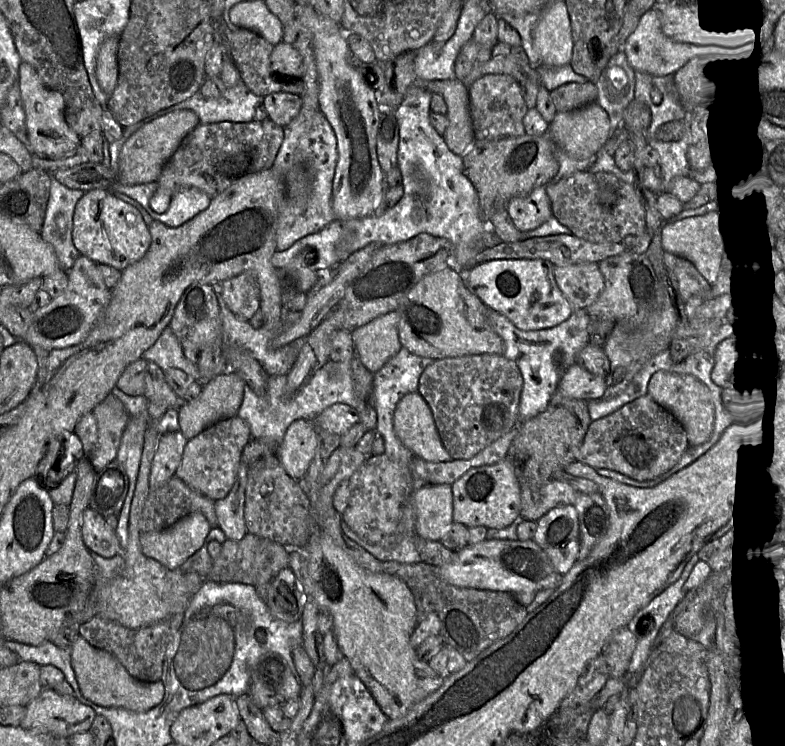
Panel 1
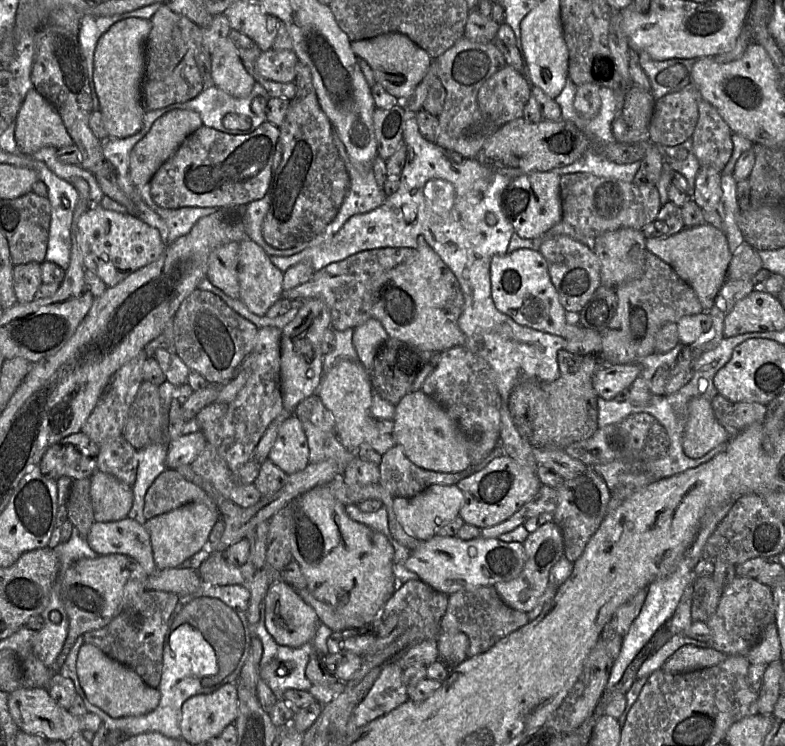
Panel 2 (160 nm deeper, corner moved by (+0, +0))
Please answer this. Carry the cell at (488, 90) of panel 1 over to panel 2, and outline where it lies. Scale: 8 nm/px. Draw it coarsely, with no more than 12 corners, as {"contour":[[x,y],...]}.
{"contour":[[510,65],[478,92],[478,104],[497,125],[523,117],[532,95]]}

